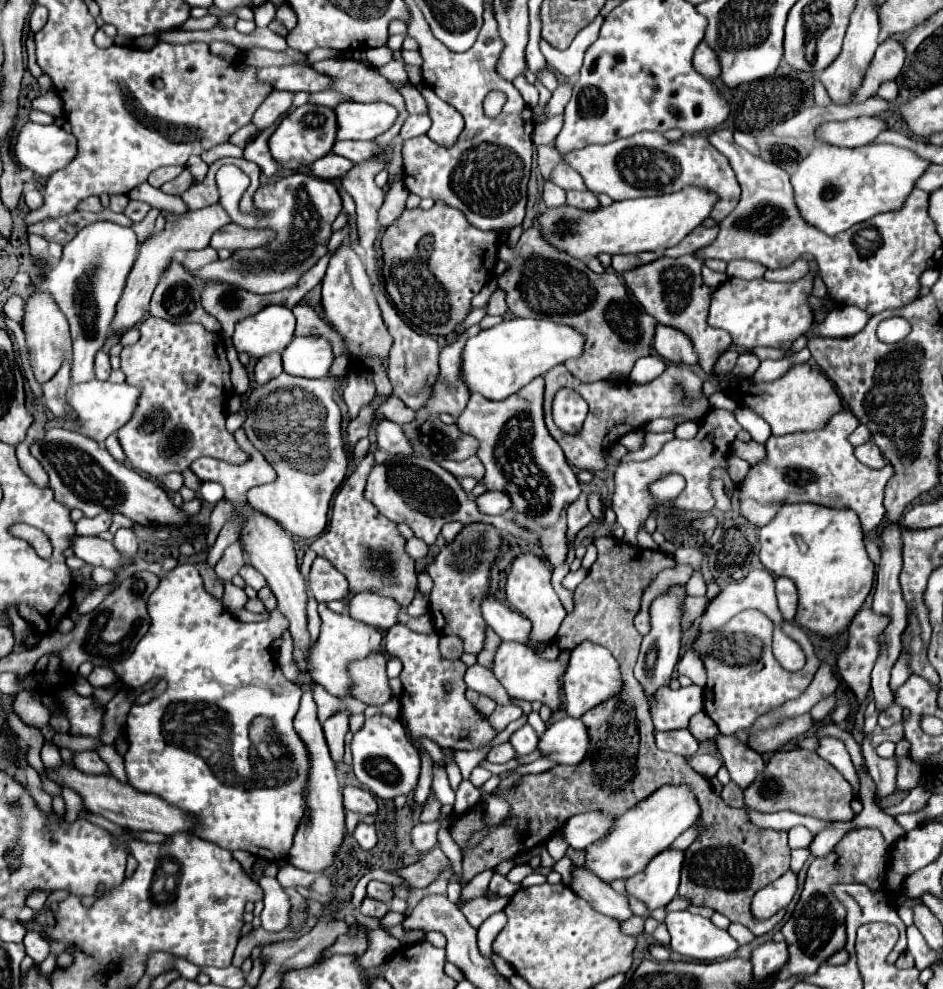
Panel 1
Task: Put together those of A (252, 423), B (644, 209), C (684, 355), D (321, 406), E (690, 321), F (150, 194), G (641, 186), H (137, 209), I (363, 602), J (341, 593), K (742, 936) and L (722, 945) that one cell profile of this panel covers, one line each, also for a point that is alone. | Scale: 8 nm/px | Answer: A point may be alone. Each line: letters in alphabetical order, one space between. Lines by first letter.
A D
B
C
E
F
G
H
I
J
K
L

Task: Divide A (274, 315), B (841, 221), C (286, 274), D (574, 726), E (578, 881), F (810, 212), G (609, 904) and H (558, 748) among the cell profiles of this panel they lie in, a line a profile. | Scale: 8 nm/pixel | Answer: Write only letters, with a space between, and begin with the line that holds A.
A
B F
C
D H
E G

